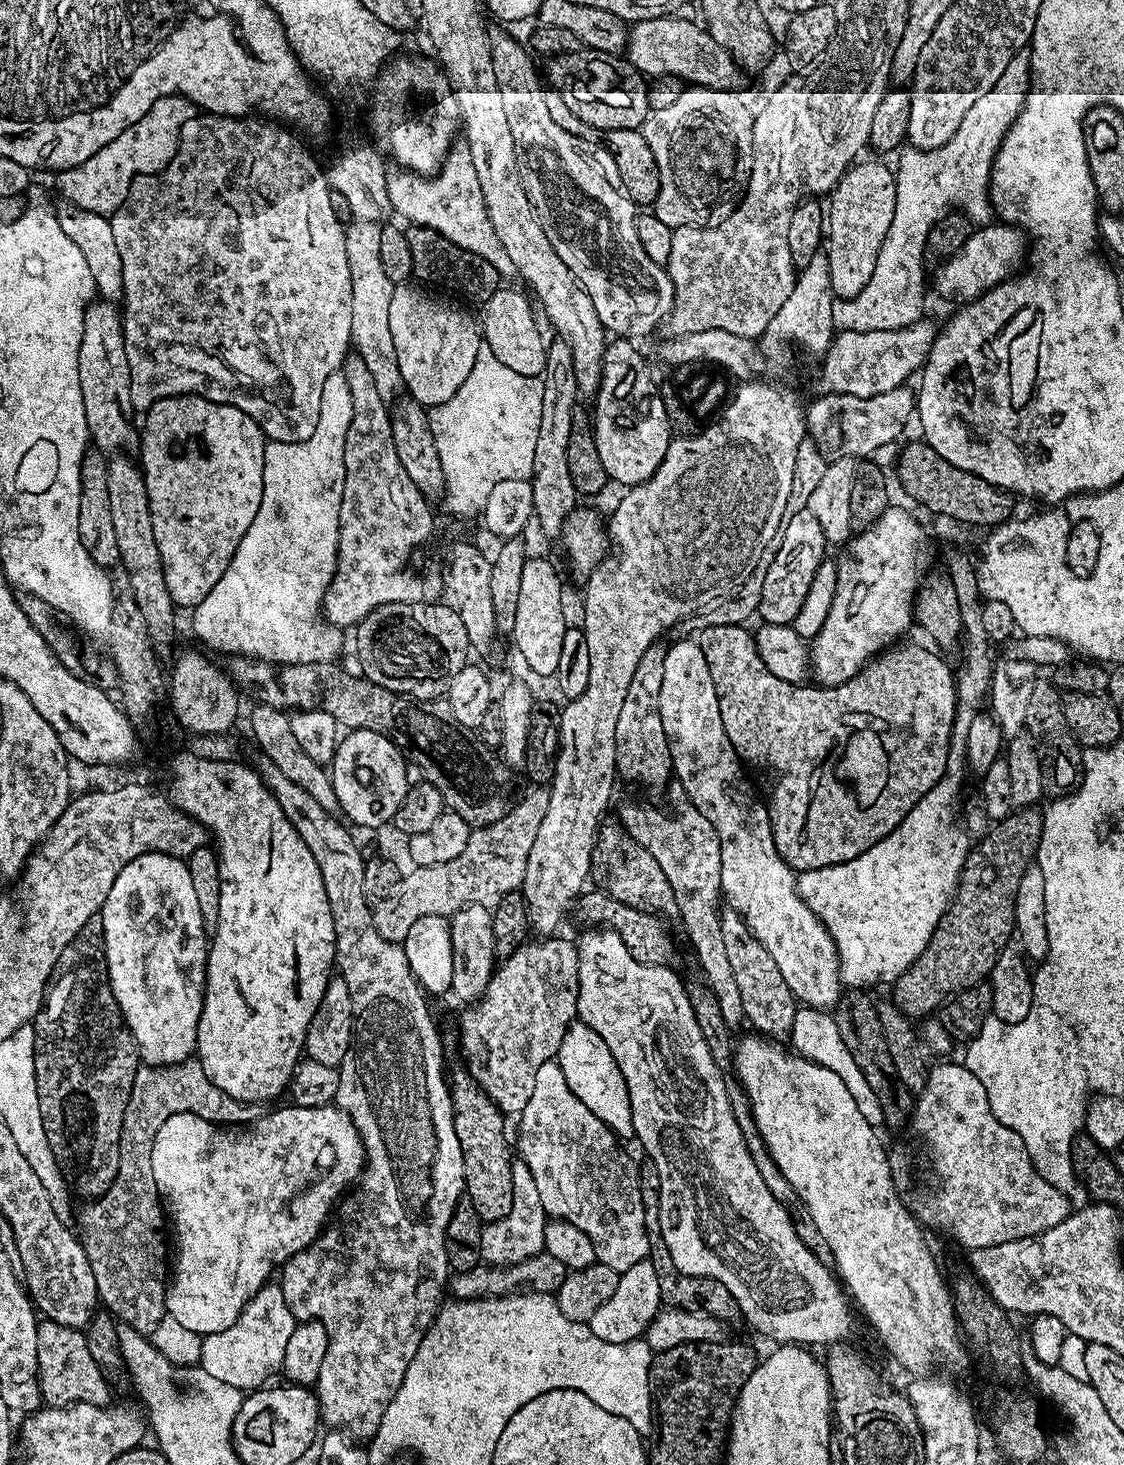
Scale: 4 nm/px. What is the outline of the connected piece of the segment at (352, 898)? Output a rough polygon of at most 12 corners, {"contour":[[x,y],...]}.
{"contour":[[274,762],[350,986],[334,1104],[364,1143],[278,1287],[364,1442],[449,1287],[465,1195],[444,1048],[365,857]]}

